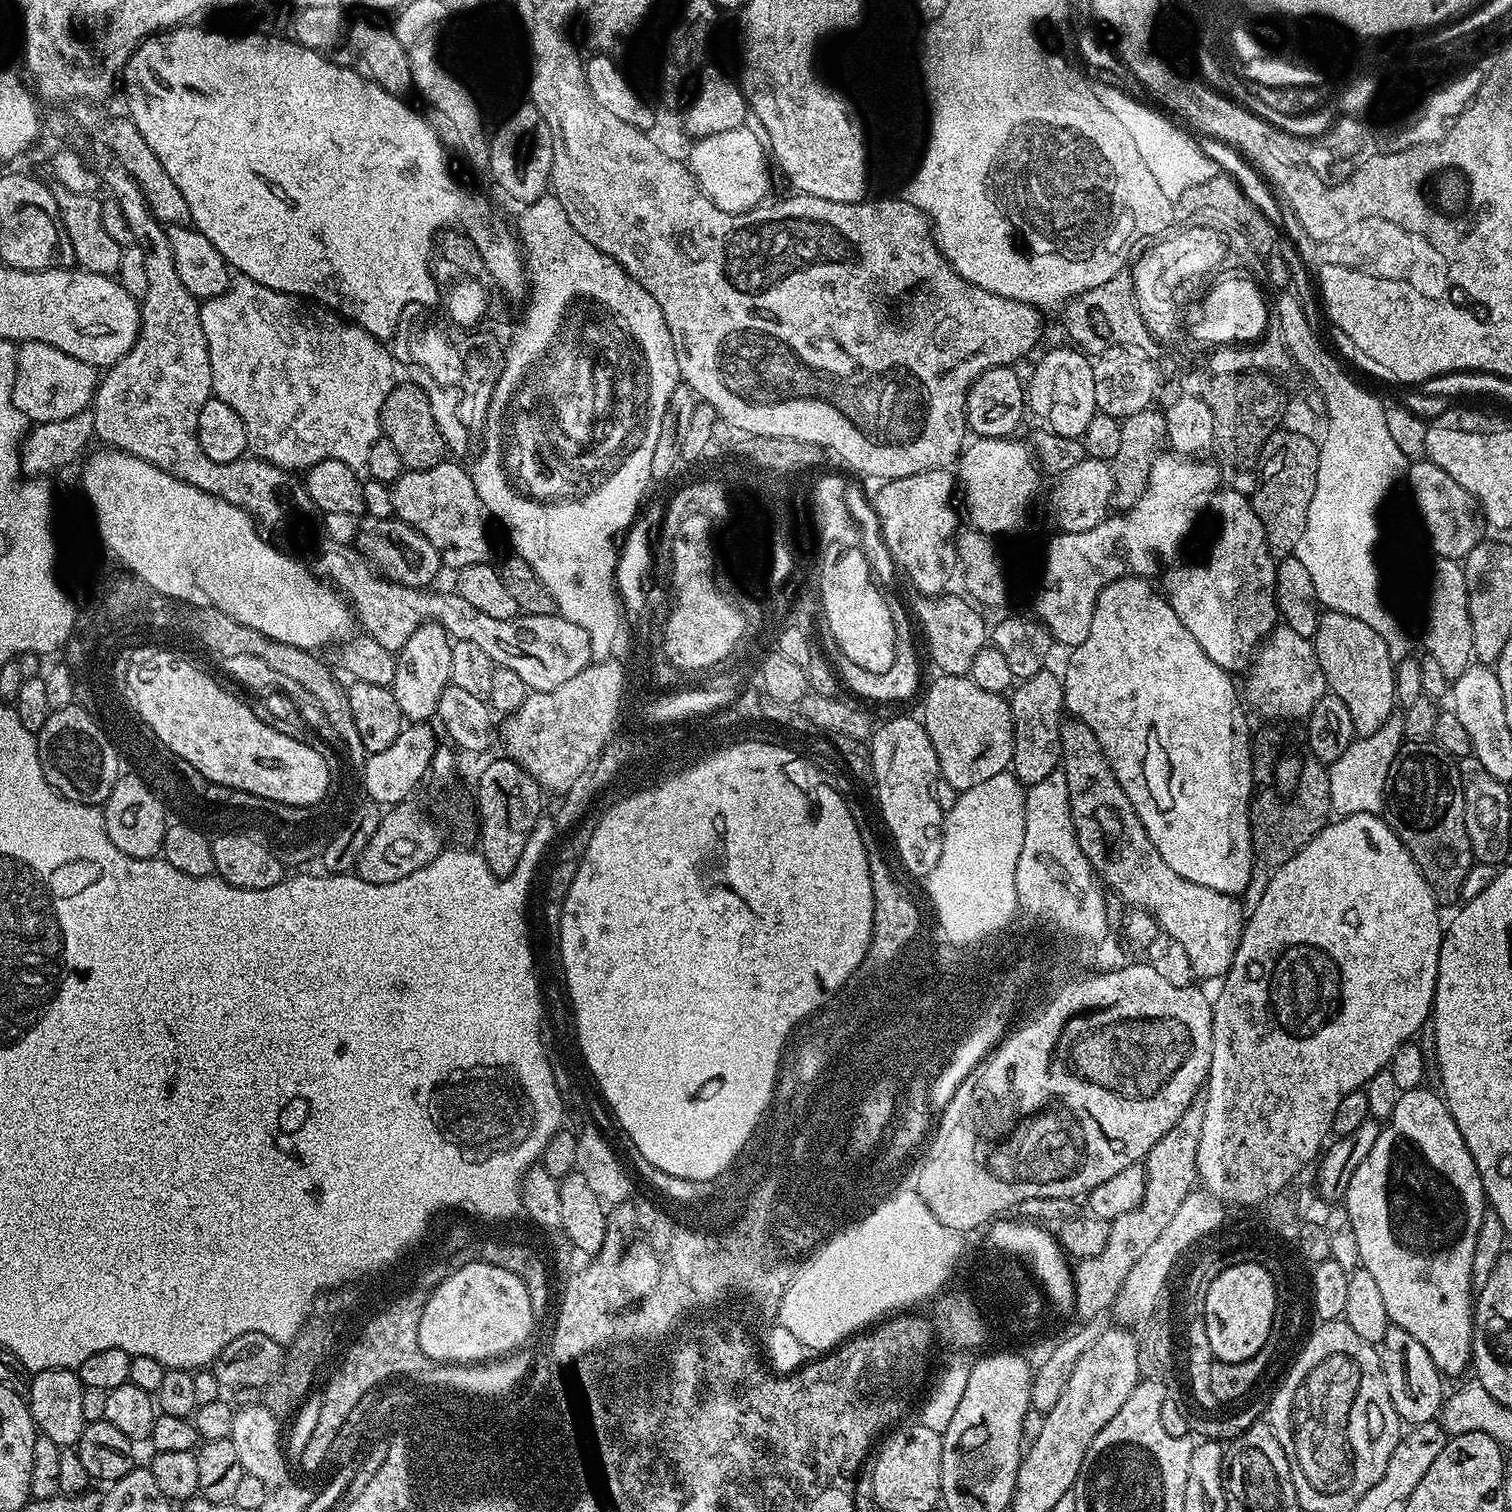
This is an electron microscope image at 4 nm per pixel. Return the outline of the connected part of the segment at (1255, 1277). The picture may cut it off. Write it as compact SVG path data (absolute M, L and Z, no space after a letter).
M1238 1264L1217 1274L1205 1298L1205 1330L1217 1361L1242 1362L1256 1356L1272 1332L1276 1286L1260 1264Z

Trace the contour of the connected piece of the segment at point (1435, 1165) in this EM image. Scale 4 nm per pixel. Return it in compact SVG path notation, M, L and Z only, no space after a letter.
M1428 1086L1401 1092L1394 1114L1390 1114L1378 1134L1378 1142L1374 1142L1374 1150L1354 1170L1342 1206L1350 1214L1350 1226L1354 1226L1354 1235L1358 1237L1360 1263L1375 1279L1386 1302L1389 1321L1418 1338L1445 1377L1467 1373L1472 1362L1471 1266L1486 1197L1478 1166L1474 1166L1474 1158L1443 1095L1435 1096Z

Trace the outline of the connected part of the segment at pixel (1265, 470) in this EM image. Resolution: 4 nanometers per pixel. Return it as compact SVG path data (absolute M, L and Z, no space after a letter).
M1263 445L1258 461L1259 482L1250 499L1262 522L1266 534L1267 548L1273 559L1281 560L1295 553L1296 546L1305 530L1306 518L1314 490L1319 482L1317 478L1318 458L1320 456L1272 456L1272 448Z

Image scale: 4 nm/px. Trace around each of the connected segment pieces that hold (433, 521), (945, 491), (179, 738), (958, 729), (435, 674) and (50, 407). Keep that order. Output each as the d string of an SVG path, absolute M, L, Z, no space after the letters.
M443 462L429 469L406 470L391 485L392 501L394 502L394 516L402 523L408 523L411 527L429 539L438 550L443 563L453 570L459 570L466 566L482 564L493 559L492 557L492 532L488 529L490 517L488 509L485 508L482 498L478 498L478 490L474 490L471 471L464 468L463 463Z
M935 468L906 478L898 478L881 483L880 493L874 496L877 518L880 519L881 534L893 556L893 562L901 573L908 575L908 580L924 595L924 598L936 598L939 592L949 591L948 583L952 575L958 572L958 544L956 536L956 512L952 509L952 491L957 491L958 480L951 476L948 468Z
M158 649L152 652L140 653L137 660L132 660L132 688L129 694L132 695L132 706L136 709L139 719L152 731L156 740L169 747L179 758L184 758L190 762L194 769L200 771L208 780L221 784L224 787L236 788L238 791L248 791L250 794L260 795L262 798L273 800L276 803L292 804L294 807L306 807L308 805L319 804L329 792L330 764L322 754L318 754L310 745L304 744L300 740L288 737L286 734L279 733L264 722L260 722L252 713L251 707L243 704L236 696L231 696L224 688L219 688L206 673L200 668L192 665L191 659L177 659L174 653L164 653Z
M937 675L937 680L927 688L924 696L924 716L922 723L930 742L934 746L934 754L938 754L938 766L943 783L956 788L957 793L970 790L970 786L978 786L978 782L986 782L986 778L994 778L994 774L1009 771L1014 750L1014 722L1012 706L1004 696L990 694L990 690L982 690L968 676Z
M421 622L399 650L394 682L390 685L398 710L408 722L428 722L436 716L440 695L452 683L450 650L452 637L435 622Z
M22 342L17 347L11 400L30 422L62 421L85 411L95 399L97 387L97 371L73 355L42 342Z

